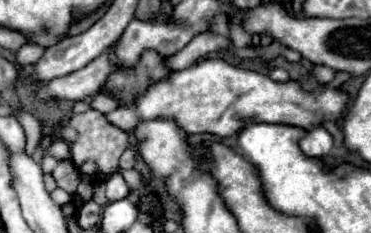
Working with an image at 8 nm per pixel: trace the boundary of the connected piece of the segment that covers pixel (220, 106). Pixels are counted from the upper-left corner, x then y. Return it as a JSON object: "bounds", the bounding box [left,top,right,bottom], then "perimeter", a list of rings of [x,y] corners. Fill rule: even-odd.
{"bounds":[106,59,348,137],"perimeter":[[[204,59],[154,83],[132,107],[118,107],[116,111],[106,113],[106,119],[124,131],[130,131],[140,119],[166,117],[174,119],[188,133],[232,137],[248,123],[284,123],[312,129],[326,119],[338,121],[346,109],[346,101],[348,95],[332,87],[322,87],[320,93],[304,93],[298,81],[276,83],[268,75],[238,69],[222,59]]]}

